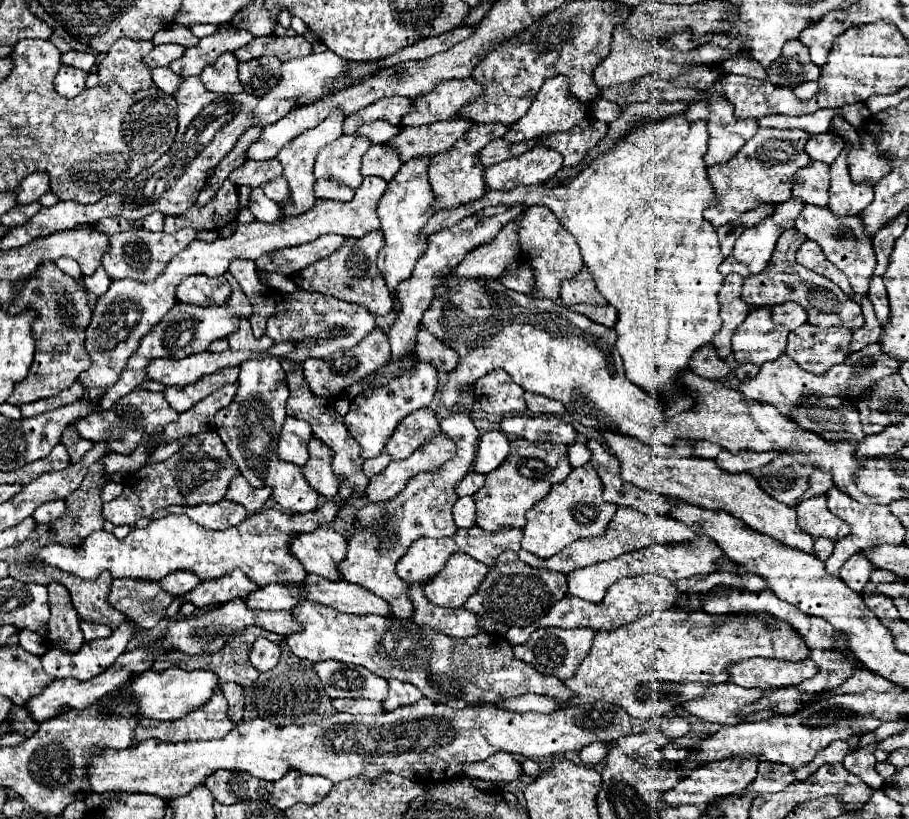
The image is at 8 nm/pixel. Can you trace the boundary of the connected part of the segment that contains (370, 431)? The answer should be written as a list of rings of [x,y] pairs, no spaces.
[[[417,362],[417,366],[413,368],[411,374],[391,380],[387,386],[381,386],[381,390],[371,390],[367,394],[359,394],[353,402],[351,402],[351,410],[345,416],[345,426],[349,430],[349,434],[361,444],[363,448],[363,458],[373,458],[379,456],[385,442],[391,438],[393,430],[397,428],[397,424],[411,414],[413,410],[419,410],[423,406],[429,406],[435,392],[437,392],[437,368],[431,362]]]

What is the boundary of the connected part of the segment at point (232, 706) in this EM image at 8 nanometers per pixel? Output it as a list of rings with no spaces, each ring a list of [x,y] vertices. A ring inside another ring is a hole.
[[[221,684],[225,698],[229,702],[229,714],[239,724],[243,720],[243,702],[245,702],[245,688],[239,684]]]

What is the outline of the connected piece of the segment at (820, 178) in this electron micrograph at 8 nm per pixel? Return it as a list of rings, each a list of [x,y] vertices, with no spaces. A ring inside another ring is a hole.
[[[811,162],[809,166],[797,170],[793,176],[793,190],[795,198],[801,198],[805,204],[827,206],[829,202],[829,166],[823,162]]]

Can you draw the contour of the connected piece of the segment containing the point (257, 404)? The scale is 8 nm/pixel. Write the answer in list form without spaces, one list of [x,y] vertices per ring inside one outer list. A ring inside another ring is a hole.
[[[239,320],[235,332],[227,336],[231,350],[253,350],[253,362],[244,362],[239,367],[239,388],[229,406],[215,416],[215,432],[227,446],[229,456],[237,462],[239,472],[251,486],[271,486],[273,500],[287,512],[313,512],[317,508],[317,492],[305,480],[301,466],[287,464],[277,458],[277,444],[285,422],[285,402],[289,398],[287,376],[277,358],[265,358],[263,352],[273,344],[269,336],[255,338],[249,320]]]

